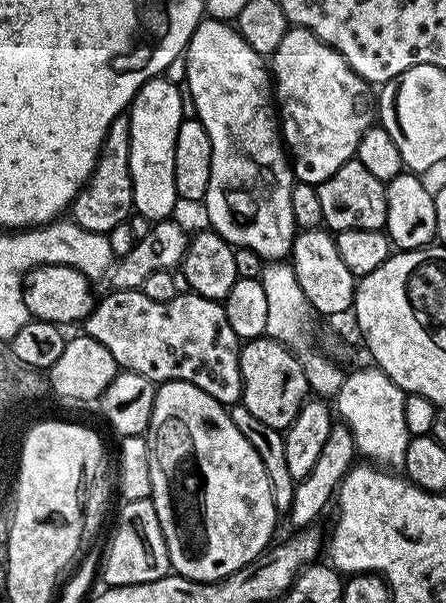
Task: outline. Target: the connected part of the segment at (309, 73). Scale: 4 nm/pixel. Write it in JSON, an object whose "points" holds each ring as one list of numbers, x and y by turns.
{"points":[[291,26,280,45,276,45,272,56,272,90,297,182,317,185,332,177,340,165,355,158,360,137,375,126,376,95,371,84,360,78,336,49,303,27]]}

